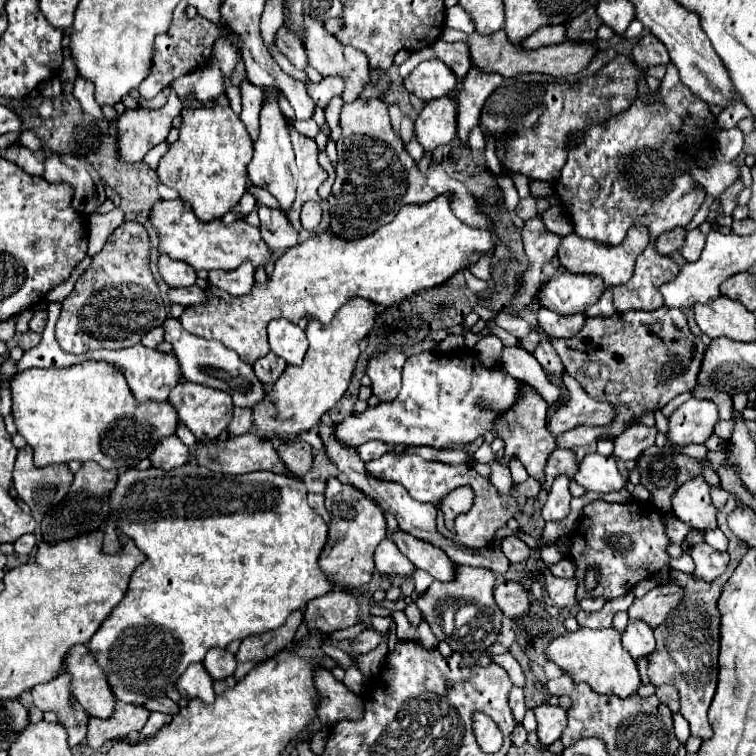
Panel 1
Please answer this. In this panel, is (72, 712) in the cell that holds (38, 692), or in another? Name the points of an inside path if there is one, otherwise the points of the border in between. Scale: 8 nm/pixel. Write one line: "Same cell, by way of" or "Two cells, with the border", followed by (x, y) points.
Same cell, by way of (55, 702)

